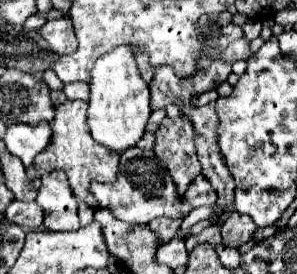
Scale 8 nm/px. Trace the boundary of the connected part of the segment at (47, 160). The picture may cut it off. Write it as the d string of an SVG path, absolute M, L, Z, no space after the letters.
M70 83L64 85L62 89L66 93L68 99L84 99L84 101L66 101L62 105L56 107L56 117L52 121L52 141L50 145L36 155L34 163L26 169L26 173L36 179L42 177L44 173L62 169L68 175L72 193L76 195L76 199L82 199L84 203L88 203L90 207L98 207L96 201L92 201L92 195L88 193L88 185L90 181L98 181L98 183L112 183L116 179L116 169L118 169L118 151L108 149L106 145L100 145L92 139L92 135L88 133L88 125L86 125L86 101L88 101L88 85L86 83Z

